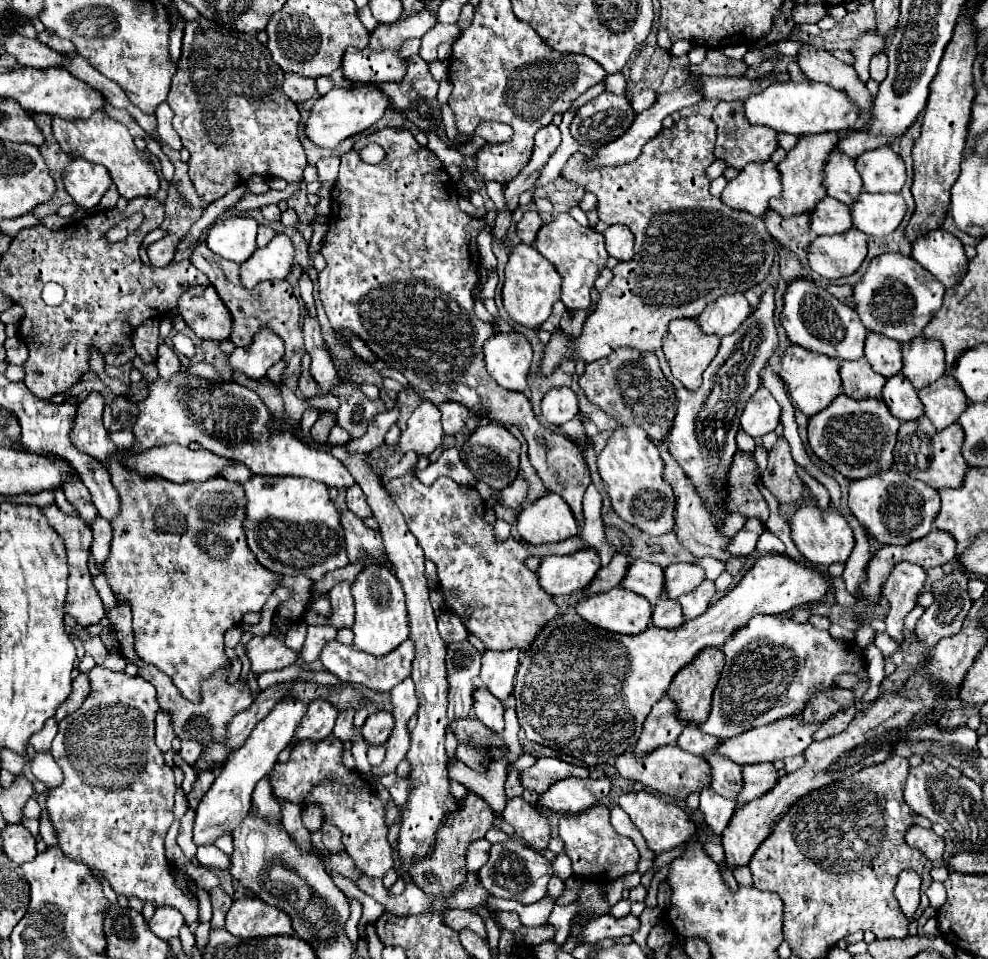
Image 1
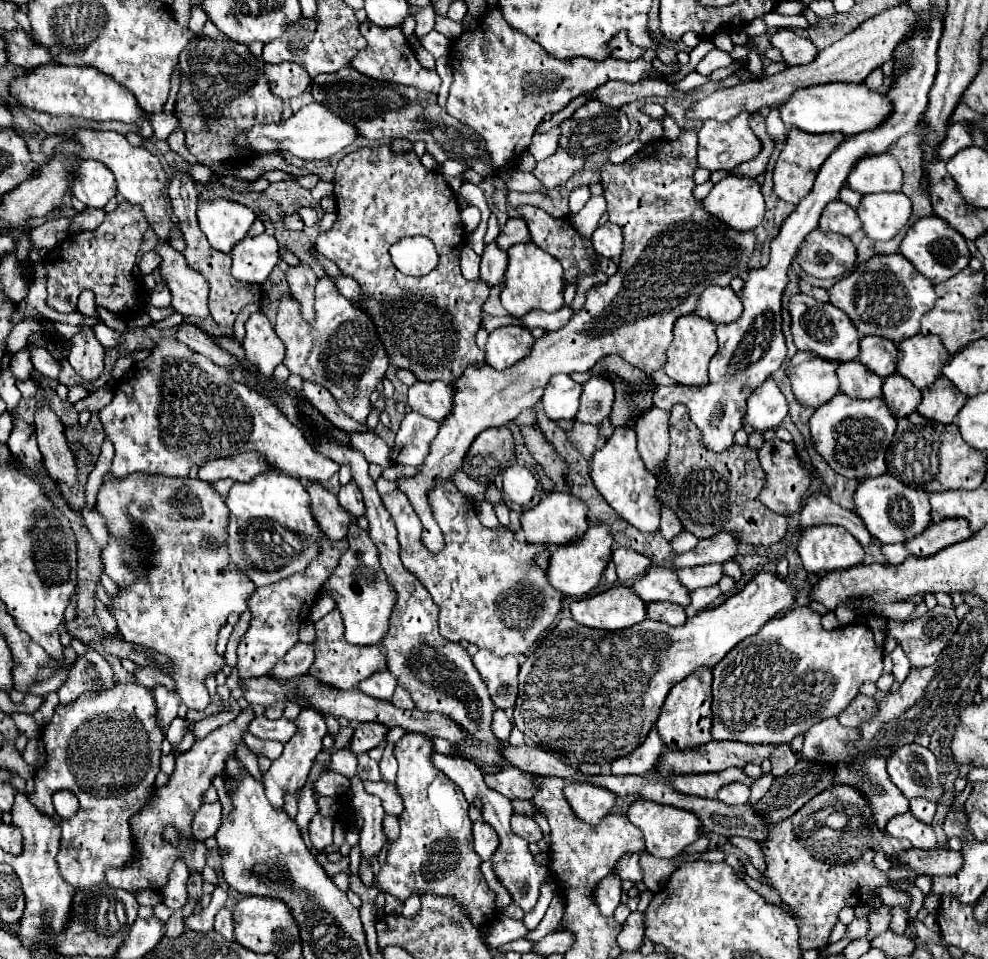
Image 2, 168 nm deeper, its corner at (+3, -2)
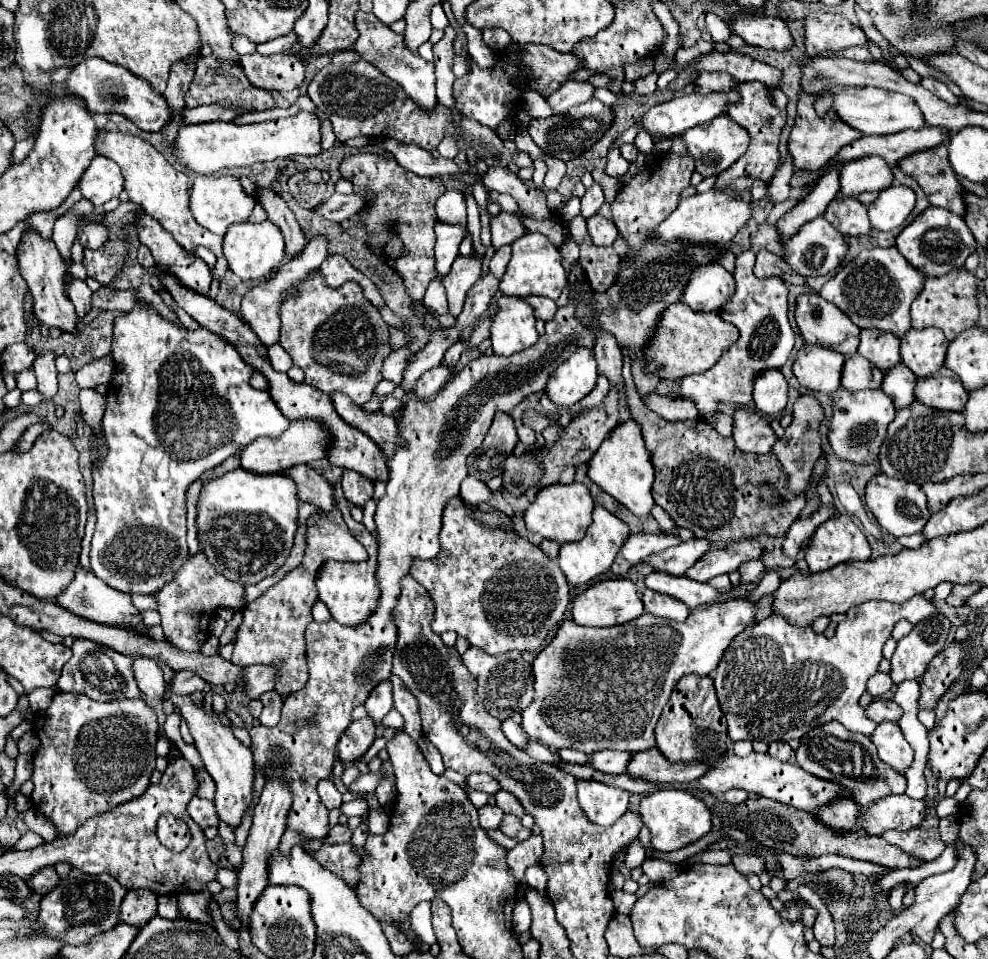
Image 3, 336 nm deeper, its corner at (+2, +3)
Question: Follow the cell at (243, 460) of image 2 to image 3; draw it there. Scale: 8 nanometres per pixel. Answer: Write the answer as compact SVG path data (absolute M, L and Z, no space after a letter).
M293 421L281 437L275 437L275 439L261 437L261 439L255 439L251 445L243 447L239 451L239 461L241 461L239 467L251 473L283 473L293 465L323 459L329 439L331 439L329 431L323 425L315 421Z

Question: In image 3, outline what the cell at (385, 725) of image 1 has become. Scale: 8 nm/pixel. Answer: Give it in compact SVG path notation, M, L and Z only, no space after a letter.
M371 717L353 721L337 745L337 757L341 761L355 761L363 757L365 751L373 745L375 737L377 737L377 725Z

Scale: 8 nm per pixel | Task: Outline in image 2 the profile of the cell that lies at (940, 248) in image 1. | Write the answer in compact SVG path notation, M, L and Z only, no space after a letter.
M924 216L914 226L910 226L900 244L900 254L908 258L916 266L916 270L922 272L932 284L946 282L954 274L964 270L972 258L966 240L938 216Z

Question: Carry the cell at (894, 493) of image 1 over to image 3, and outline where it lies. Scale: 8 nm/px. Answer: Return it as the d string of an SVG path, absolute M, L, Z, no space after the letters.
M877 473L867 483L865 505L875 515L875 519L881 525L881 529L885 529L887 533L891 533L895 537L921 533L921 529L925 527L925 523L931 517L931 513L927 509L927 497L925 497L925 493L921 491L921 487L917 483L901 481L901 479L891 479L891 477L883 475L883 473Z

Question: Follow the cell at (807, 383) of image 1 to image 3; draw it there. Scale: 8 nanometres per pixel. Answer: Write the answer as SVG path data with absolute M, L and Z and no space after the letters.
M803 345L793 363L793 373L801 387L813 393L831 395L841 387L841 369L845 357L819 345Z

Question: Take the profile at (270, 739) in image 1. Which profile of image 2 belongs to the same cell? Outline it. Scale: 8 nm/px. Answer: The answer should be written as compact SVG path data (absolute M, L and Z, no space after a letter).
M220 802L200 806L192 824L192 832L198 840L206 840L216 834L216 830L220 828L220 812L222 812Z

